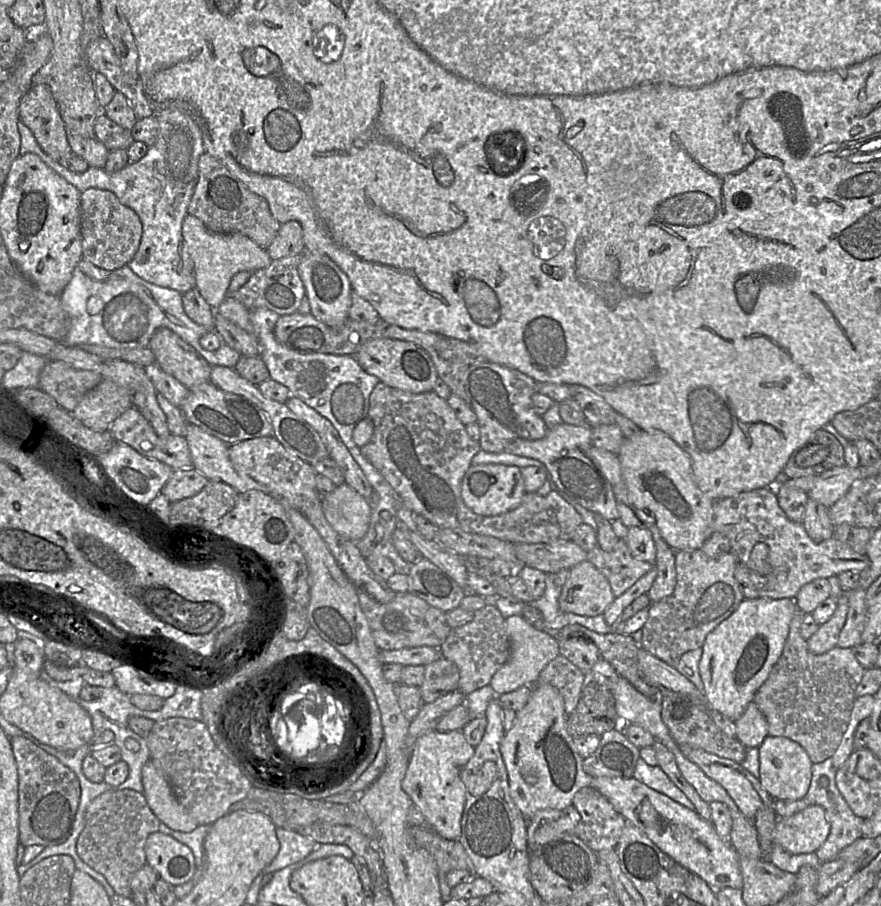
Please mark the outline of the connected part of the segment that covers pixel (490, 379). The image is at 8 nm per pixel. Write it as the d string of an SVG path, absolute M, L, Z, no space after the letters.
M475 362L467 368L463 375L464 400L477 416L482 451L501 453L516 439L544 438L547 427L532 405L535 385L536 381L528 375L496 363Z

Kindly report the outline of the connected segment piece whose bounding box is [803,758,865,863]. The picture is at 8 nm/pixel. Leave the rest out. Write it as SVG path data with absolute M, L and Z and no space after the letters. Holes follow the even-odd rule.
M829 758L823 762L813 763L812 768L812 777L809 790L807 794L803 797L804 801L809 805L820 805L825 809L825 816L828 822L831 825L829 835L825 842L815 851L819 861L821 863L828 862L836 858L838 853L851 845L857 839L863 837L863 825L864 820L861 817L856 816L849 805L841 795L839 789L837 788L835 782L835 776L837 769L832 763L832 759ZM821 777L827 777L829 779L828 787L824 788L820 785L819 781Z

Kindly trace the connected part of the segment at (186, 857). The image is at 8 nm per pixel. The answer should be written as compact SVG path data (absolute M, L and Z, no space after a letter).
M161 832L151 833L144 846L146 863L173 886L191 881L197 864L189 847Z

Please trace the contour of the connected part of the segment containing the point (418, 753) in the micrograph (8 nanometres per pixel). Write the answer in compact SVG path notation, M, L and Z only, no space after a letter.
M433 731L420 736L412 746L402 788L427 819L433 829L444 839L458 841L461 835L461 817L465 805L466 788L461 771L473 757L471 746L461 731Z

